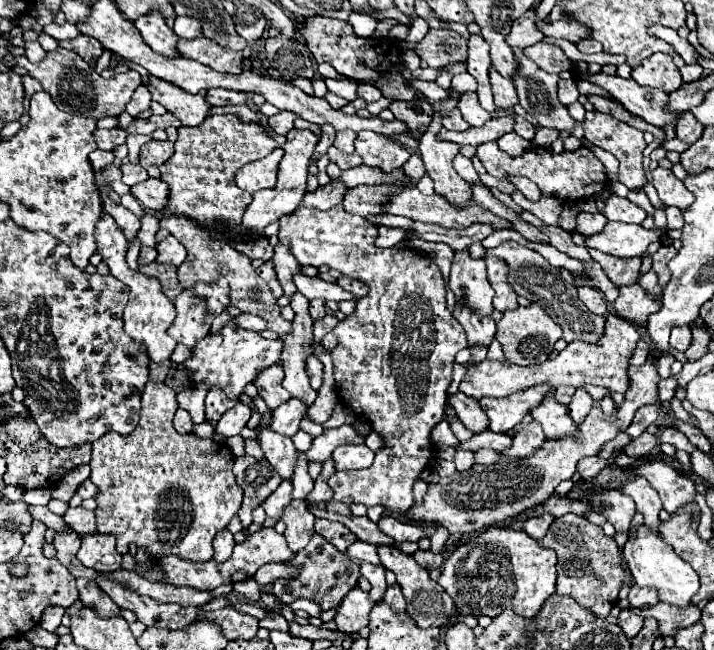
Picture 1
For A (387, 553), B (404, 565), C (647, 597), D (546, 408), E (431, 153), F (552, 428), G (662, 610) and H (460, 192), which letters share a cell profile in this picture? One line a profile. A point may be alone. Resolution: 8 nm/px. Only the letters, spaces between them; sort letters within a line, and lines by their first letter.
A B
C
D F
E H
G

